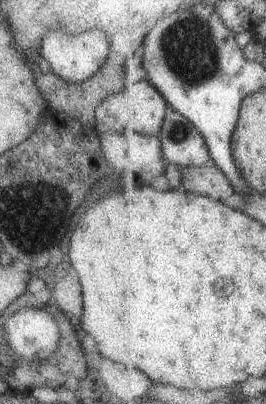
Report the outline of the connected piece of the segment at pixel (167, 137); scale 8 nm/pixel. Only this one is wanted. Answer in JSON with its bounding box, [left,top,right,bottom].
[160,110,213,168]

